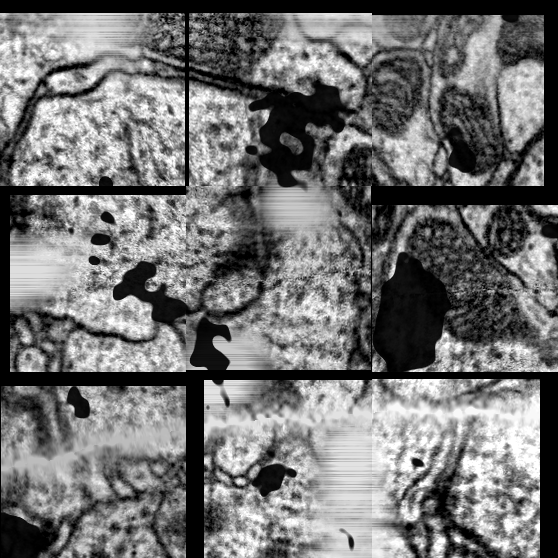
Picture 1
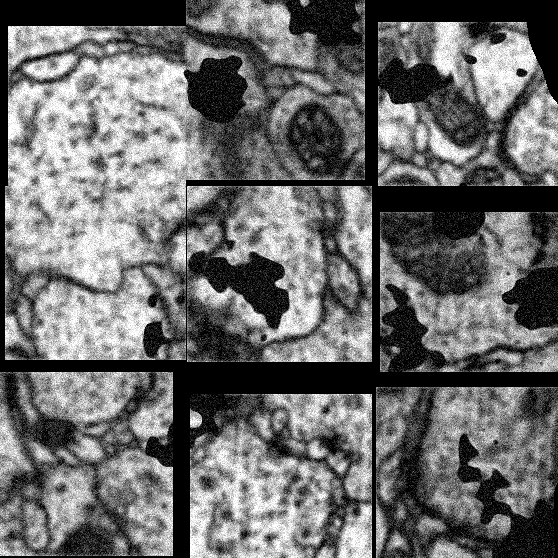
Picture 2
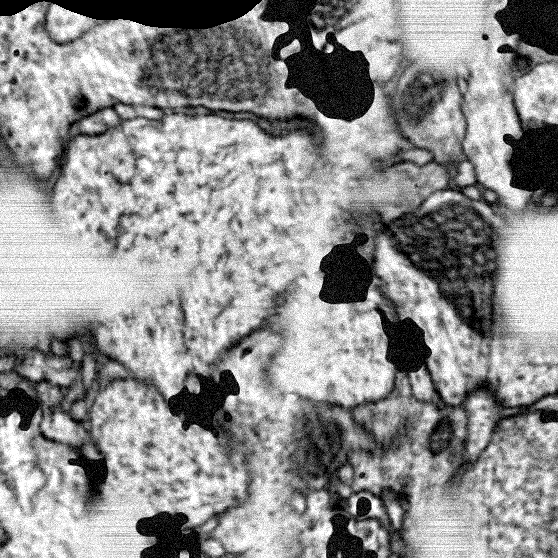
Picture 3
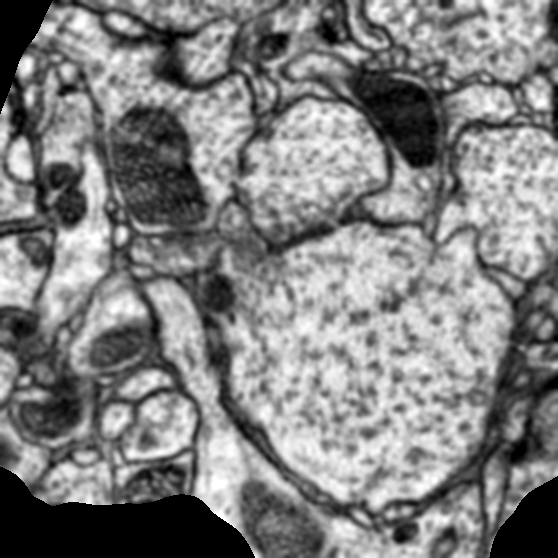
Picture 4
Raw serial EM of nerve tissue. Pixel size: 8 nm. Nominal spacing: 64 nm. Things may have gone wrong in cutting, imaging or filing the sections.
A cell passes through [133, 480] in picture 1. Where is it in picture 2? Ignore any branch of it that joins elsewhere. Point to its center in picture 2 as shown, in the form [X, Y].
[89, 449]

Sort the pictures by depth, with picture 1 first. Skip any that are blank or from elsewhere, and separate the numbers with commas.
1, 2, 3, 4

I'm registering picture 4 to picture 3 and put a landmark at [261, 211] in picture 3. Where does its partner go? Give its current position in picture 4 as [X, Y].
[293, 328]

